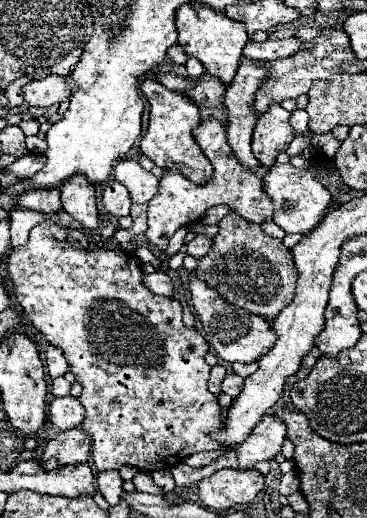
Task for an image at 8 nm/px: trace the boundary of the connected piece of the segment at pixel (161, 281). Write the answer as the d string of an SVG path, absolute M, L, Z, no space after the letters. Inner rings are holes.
M155 270L153 274L143 272L143 284L153 294L163 294L163 296L171 296L173 294L173 282L171 282L171 278L165 272L161 272L161 270Z

